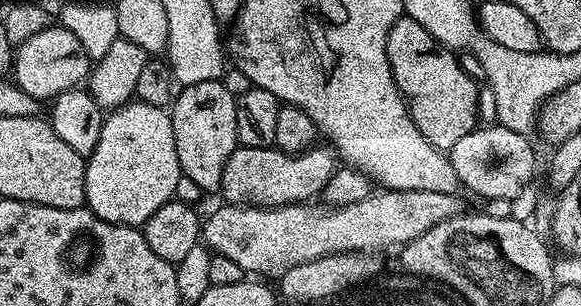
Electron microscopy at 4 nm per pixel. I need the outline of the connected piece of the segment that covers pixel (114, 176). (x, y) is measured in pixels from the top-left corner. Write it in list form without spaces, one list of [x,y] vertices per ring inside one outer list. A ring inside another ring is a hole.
[[[135,99],[108,112],[103,119],[101,139],[97,139],[97,147],[91,156],[86,158],[87,174],[85,175],[86,208],[118,225],[142,227],[166,201],[176,196],[175,188],[181,182],[179,160],[177,159],[177,143],[173,139],[173,123],[171,114],[164,107],[153,107],[149,103]]]

